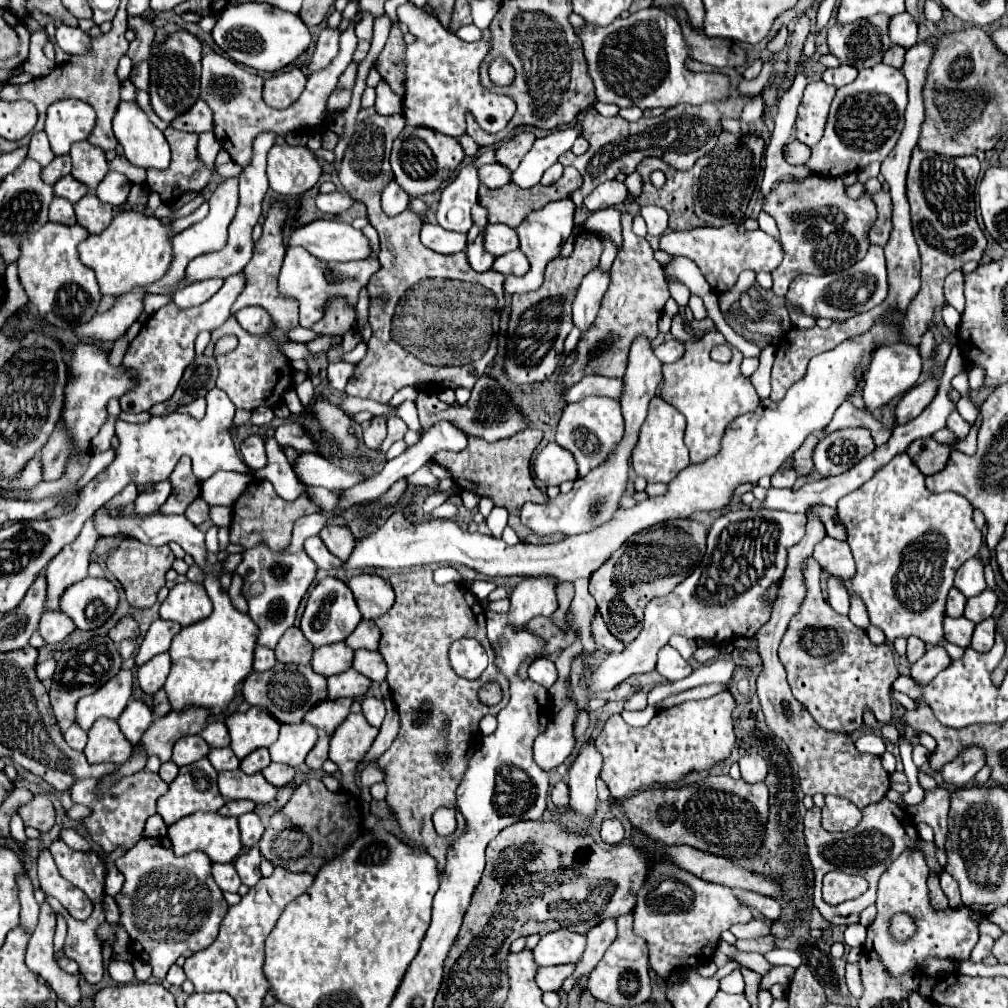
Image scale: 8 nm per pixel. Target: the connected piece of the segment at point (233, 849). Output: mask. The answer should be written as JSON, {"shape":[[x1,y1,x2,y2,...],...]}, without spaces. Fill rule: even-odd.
{"shape":[[195,814,195,816,187,816,175,824,171,824,167,828,167,838,171,840,173,852,175,856,185,856,193,850,201,850,205,852,211,862,233,862,239,854,241,854,241,840,239,840,239,828,237,828,237,818,225,818,215,814]]}

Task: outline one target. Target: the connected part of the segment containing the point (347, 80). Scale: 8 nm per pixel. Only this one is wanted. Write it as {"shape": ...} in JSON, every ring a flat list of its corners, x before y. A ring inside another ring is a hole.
{"shape":[[349,64,347,66,347,70,339,76,339,88,353,88,353,84,355,84,355,74,357,74,357,68,355,68,355,64]]}

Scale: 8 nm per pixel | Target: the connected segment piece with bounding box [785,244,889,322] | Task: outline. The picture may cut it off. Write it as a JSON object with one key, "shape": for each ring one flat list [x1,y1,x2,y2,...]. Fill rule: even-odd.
{"shape":[[871,244,867,256,857,264,853,264,849,270,843,270,831,276,805,276,805,274,797,276,791,282,785,300,789,306,799,308,803,314,815,320,831,318,831,320,843,322,843,320,849,320,851,316,857,316,861,312,867,312,879,306,887,298,887,292,889,292,889,282,887,282,883,248]]}

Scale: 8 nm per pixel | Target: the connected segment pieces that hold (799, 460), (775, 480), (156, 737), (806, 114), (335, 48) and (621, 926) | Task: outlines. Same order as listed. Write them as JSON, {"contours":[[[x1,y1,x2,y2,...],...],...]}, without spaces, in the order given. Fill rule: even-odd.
{"contours":[[[809,436,809,438,801,444,801,448,793,454,793,458,795,458,793,468,797,470,797,474,809,474,809,472,813,470,811,454,813,454,813,448,815,448,815,444,817,444,817,442,819,442,819,440,817,440,817,436]],[[793,470,791,472,775,472,771,476,771,486,775,486,775,488,793,488,795,478,797,478,797,474]],[[169,712,147,728,139,748,143,748,147,758,157,756,161,762,169,762,173,744,183,736,197,734,207,716,209,712]],[[823,80,807,84,795,122,795,136,803,144,813,146,823,138,829,106,835,98,835,92,837,88,825,84]],[[339,28,321,30,315,52,313,52,313,58,309,62,309,74,317,72,317,70,323,70,323,68,327,68,331,64,331,60,339,54,339,38,341,38,341,34,343,32]],[[623,914,617,918,617,940,605,952,601,962,589,974,587,990,597,998,613,1006,637,1006,649,1000,649,950,643,938,633,932,633,914]]]}

